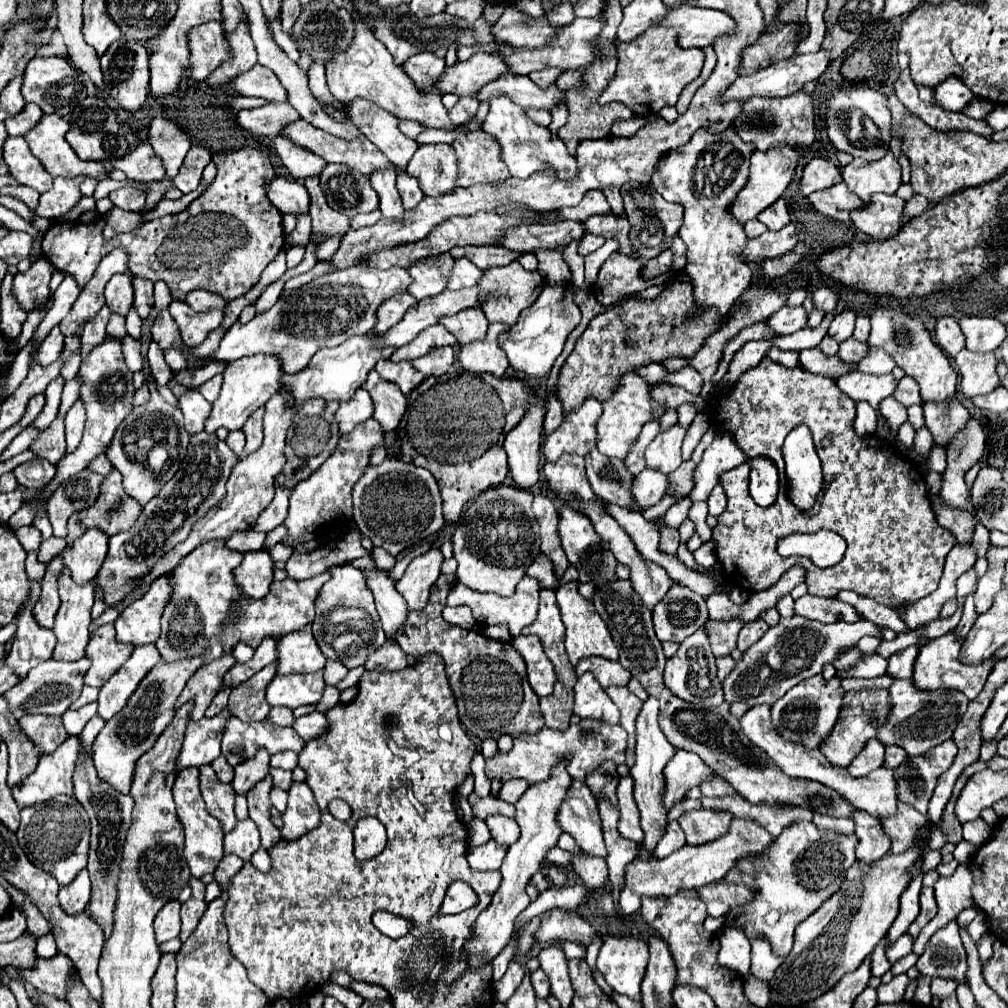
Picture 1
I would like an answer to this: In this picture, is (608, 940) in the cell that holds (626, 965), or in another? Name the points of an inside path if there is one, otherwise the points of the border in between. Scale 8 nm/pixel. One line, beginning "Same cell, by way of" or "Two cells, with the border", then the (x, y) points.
Same cell, by way of (623, 959)

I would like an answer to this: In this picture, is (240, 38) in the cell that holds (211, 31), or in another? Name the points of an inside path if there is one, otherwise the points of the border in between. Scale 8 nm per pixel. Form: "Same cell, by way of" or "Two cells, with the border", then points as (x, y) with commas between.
Two cells, with the border (206, 81), (209, 78), (209, 75), (222, 62), (225, 62), (229, 58), (227, 41), (225, 41), (224, 36), (226, 32)

